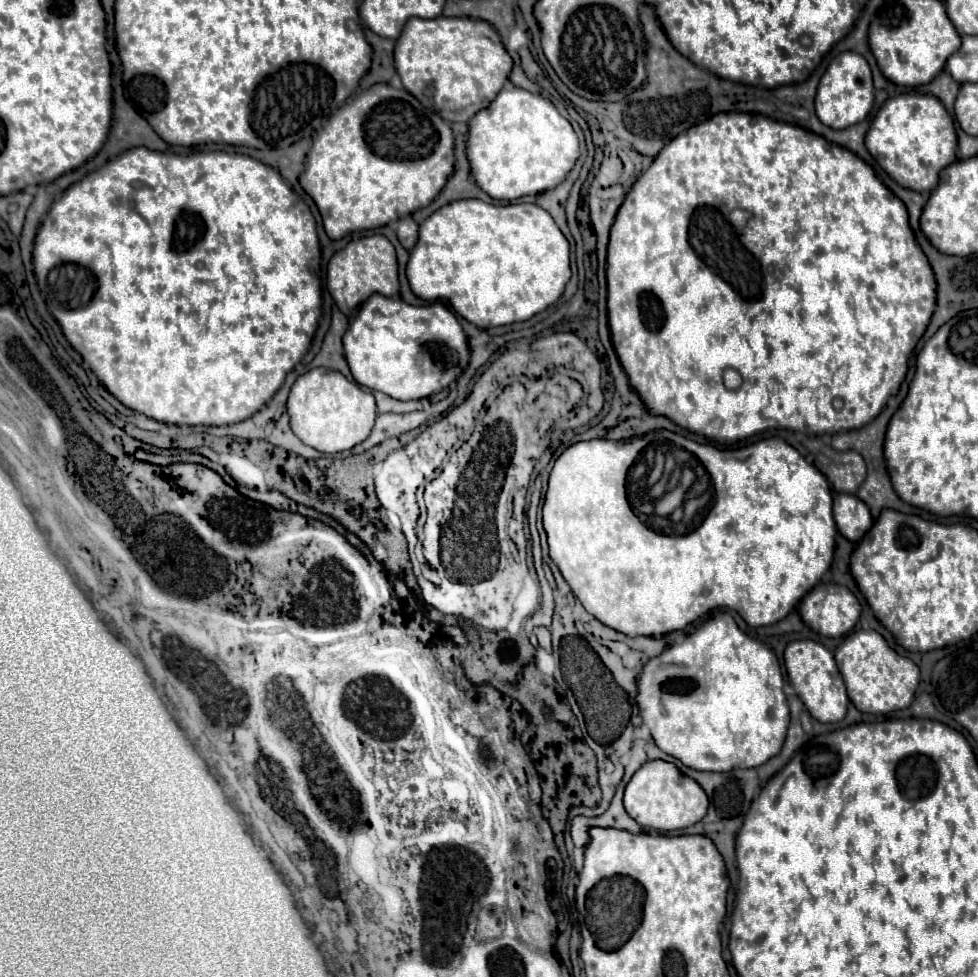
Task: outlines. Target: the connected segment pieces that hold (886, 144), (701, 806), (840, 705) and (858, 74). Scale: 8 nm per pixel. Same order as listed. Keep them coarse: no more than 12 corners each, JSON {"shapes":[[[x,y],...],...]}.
{"shapes":[[[936,96],[888,98],[866,148],[900,186],[936,188],[956,132]],[[666,760],[640,766],[624,792],[644,828],[688,828],[708,810],[700,784]],[[814,640],[784,650],[788,680],[820,722],[846,716],[832,652]],[[866,58],[830,62],[816,116],[836,130],[862,122],[874,104]]]}

